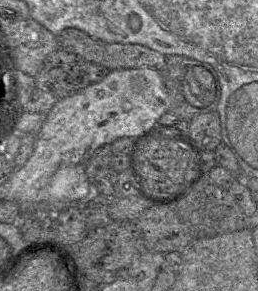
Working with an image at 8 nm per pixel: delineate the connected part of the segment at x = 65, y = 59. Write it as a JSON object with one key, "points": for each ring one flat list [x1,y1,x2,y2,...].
{"points":[[58,48,46,57,34,76,35,85,58,99,73,95,91,84,89,64,80,56]]}

